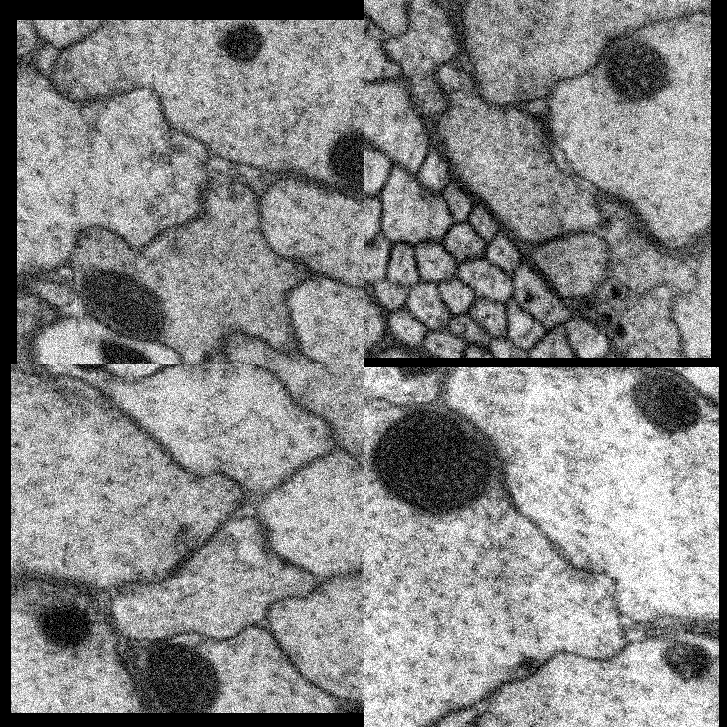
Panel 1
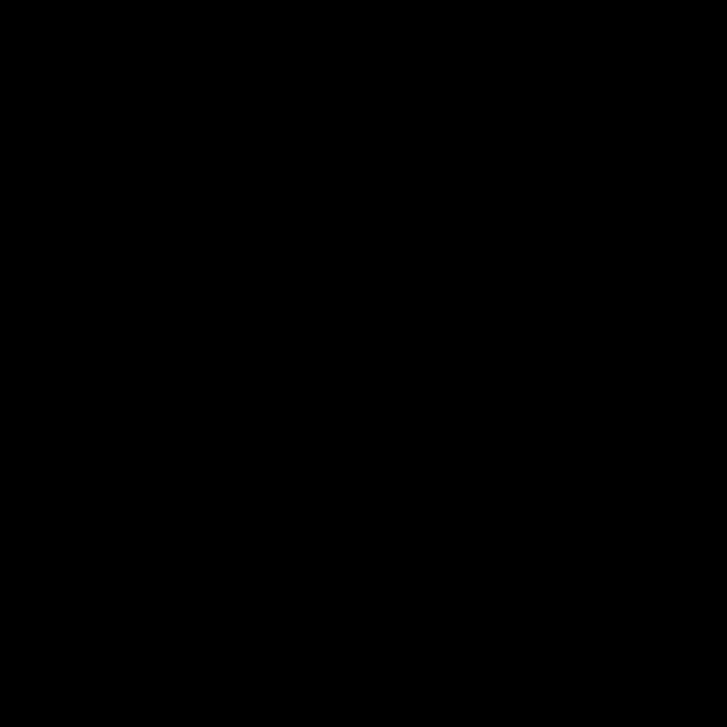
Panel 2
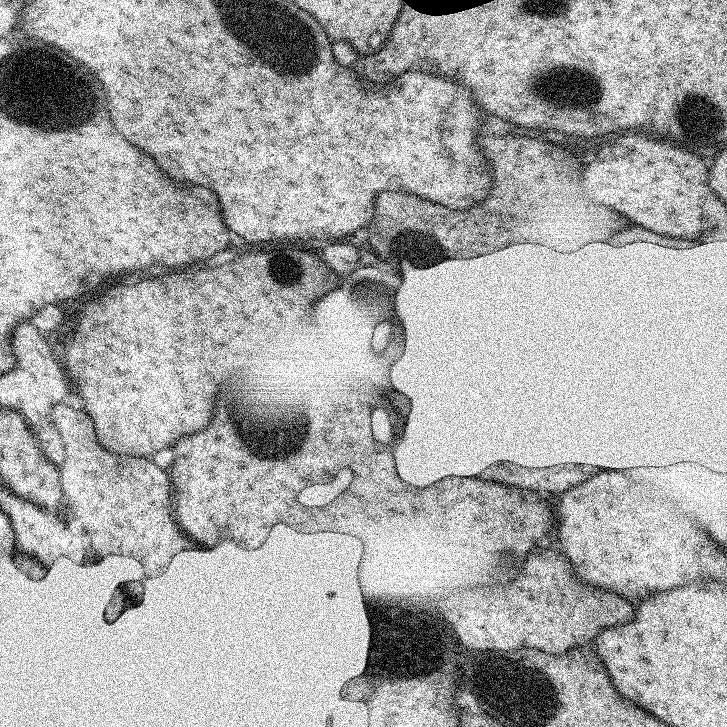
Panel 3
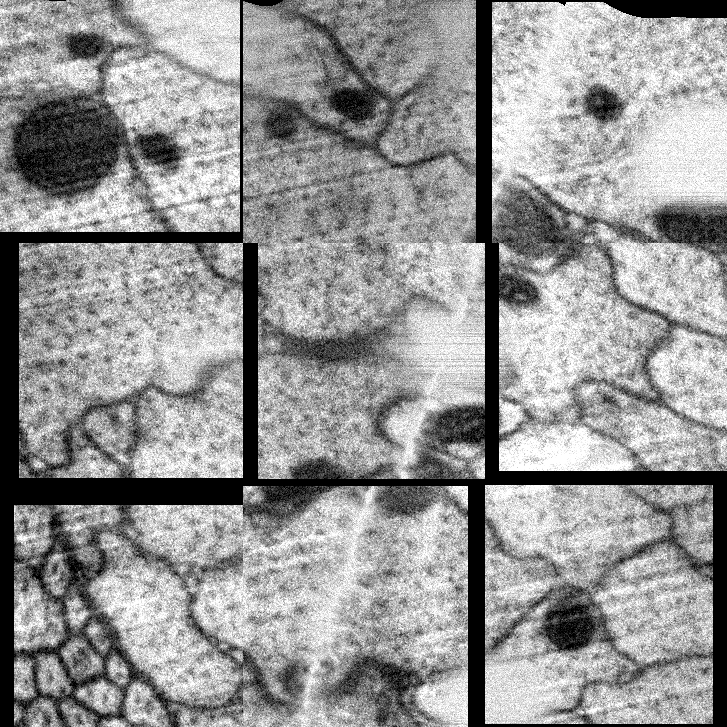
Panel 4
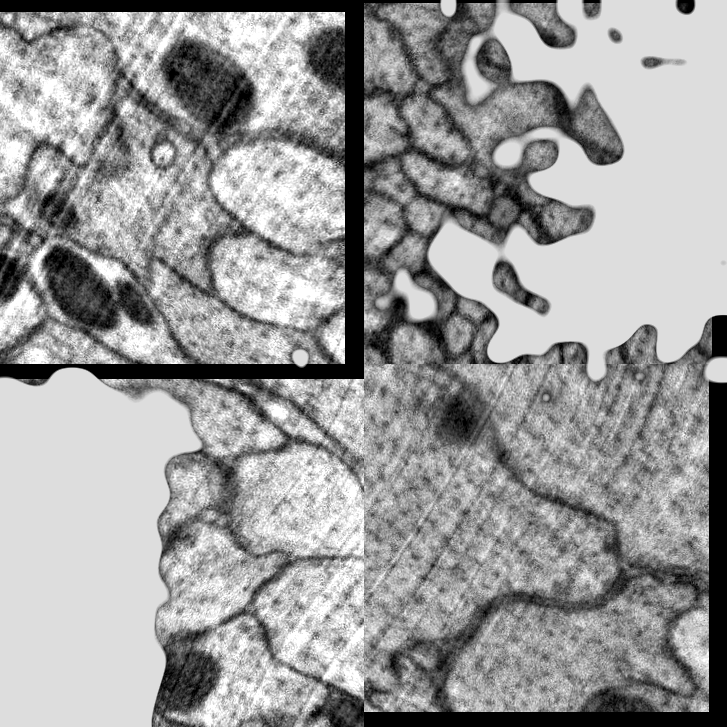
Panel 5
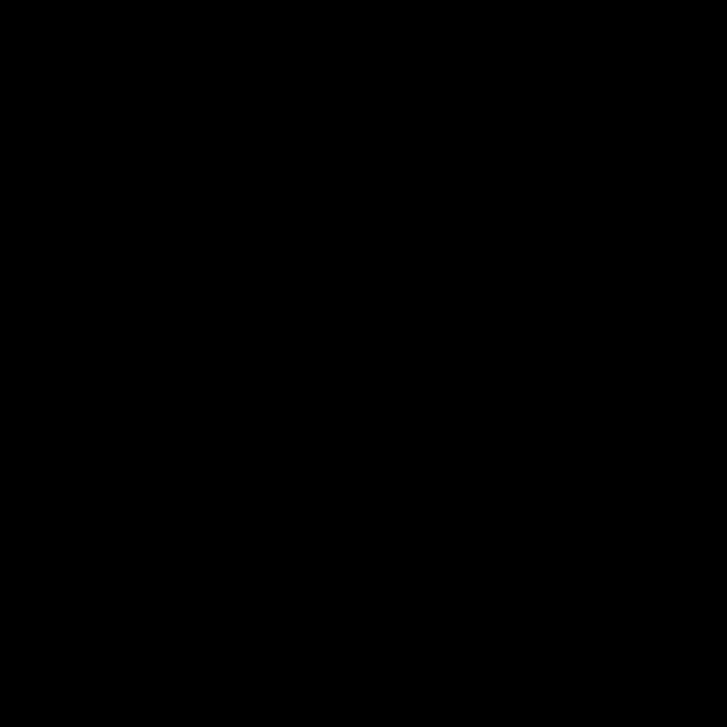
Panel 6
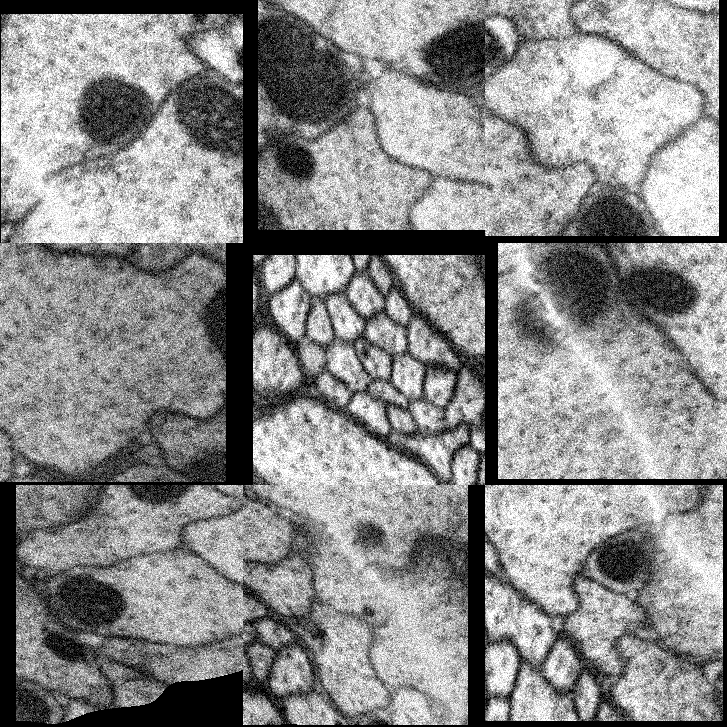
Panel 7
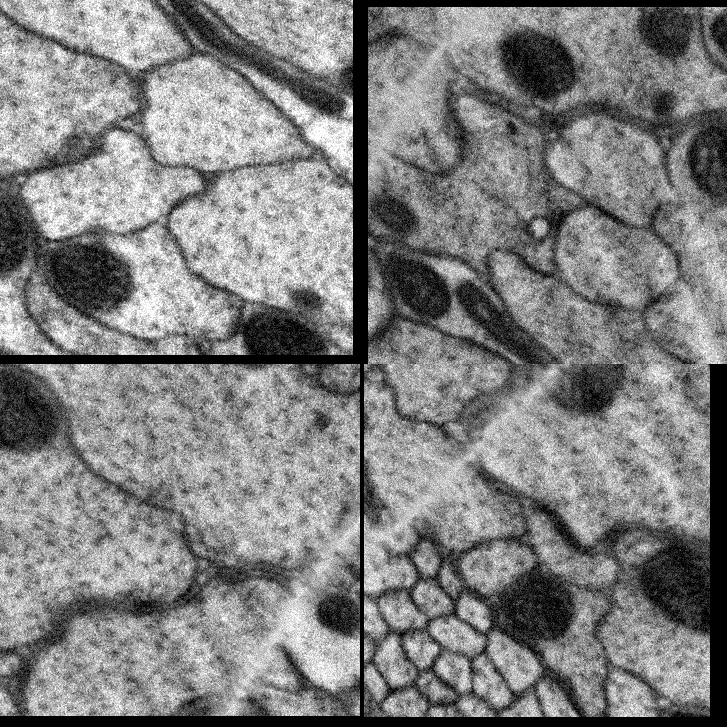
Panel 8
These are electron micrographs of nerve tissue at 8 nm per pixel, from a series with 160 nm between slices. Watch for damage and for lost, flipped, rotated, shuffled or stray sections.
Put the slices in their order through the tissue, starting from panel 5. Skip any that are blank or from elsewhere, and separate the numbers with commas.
5, 8, 3, 1, 4, 7

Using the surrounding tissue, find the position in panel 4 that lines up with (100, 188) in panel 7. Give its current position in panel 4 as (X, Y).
(287, 556)

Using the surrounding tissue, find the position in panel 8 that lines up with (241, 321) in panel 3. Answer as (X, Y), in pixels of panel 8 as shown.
(223, 663)

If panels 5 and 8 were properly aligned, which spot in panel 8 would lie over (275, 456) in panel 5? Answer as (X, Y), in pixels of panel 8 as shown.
(152, 57)

